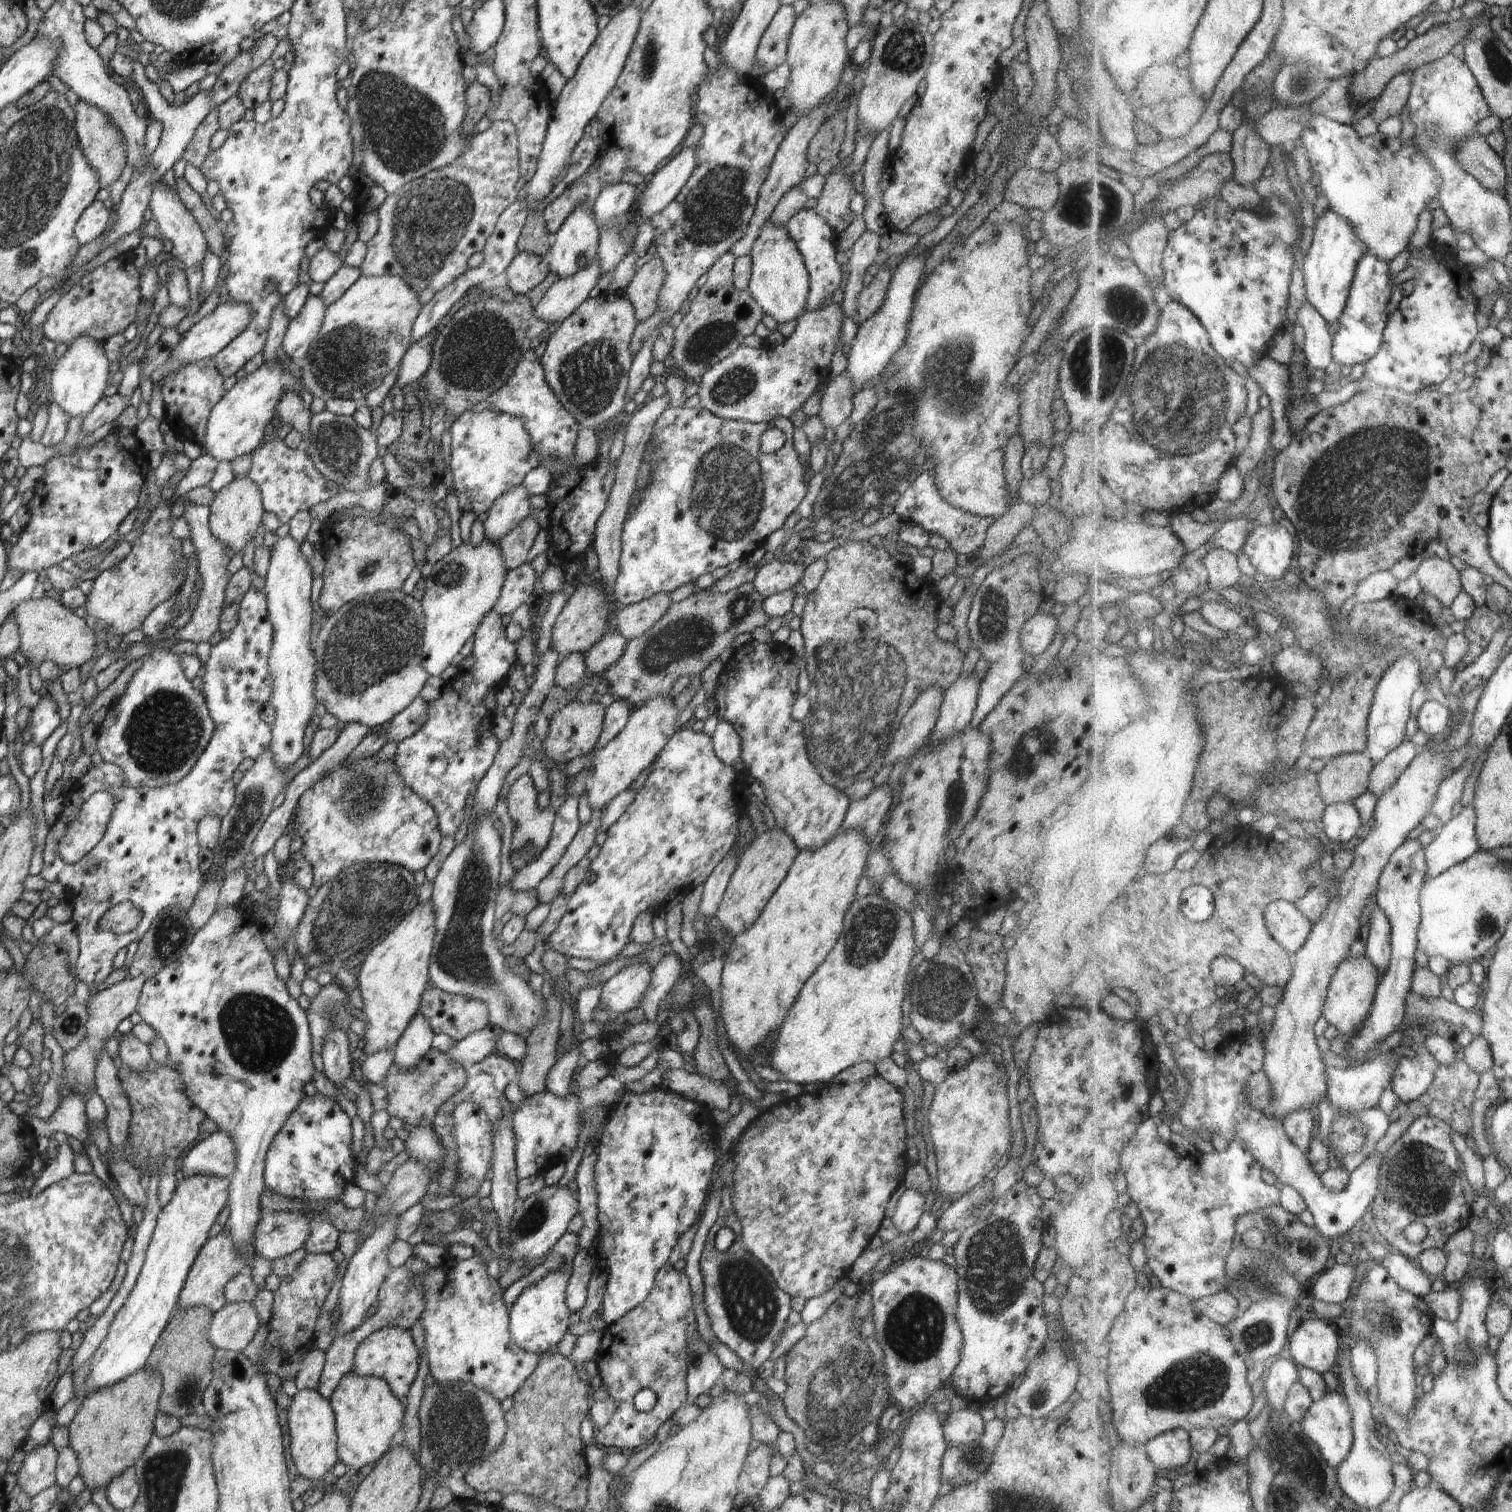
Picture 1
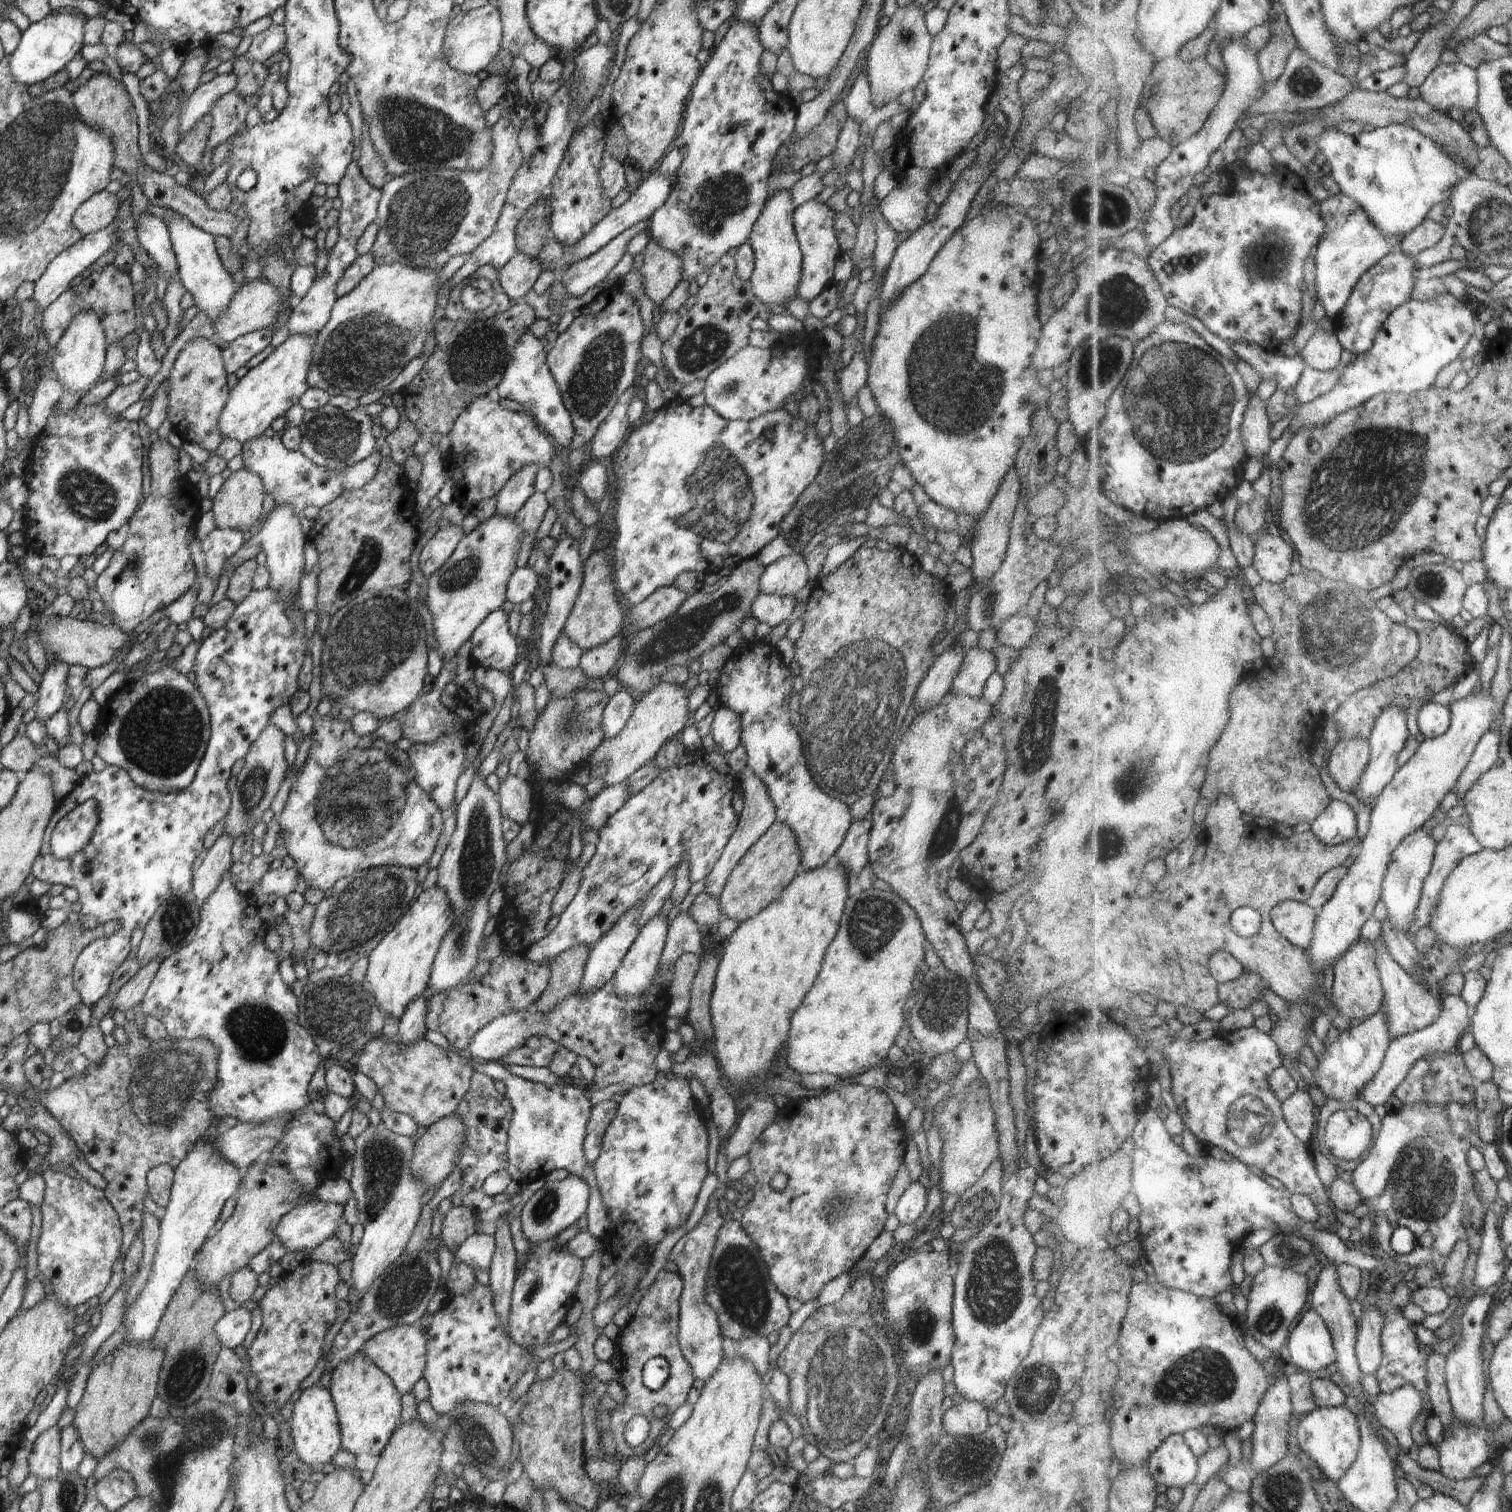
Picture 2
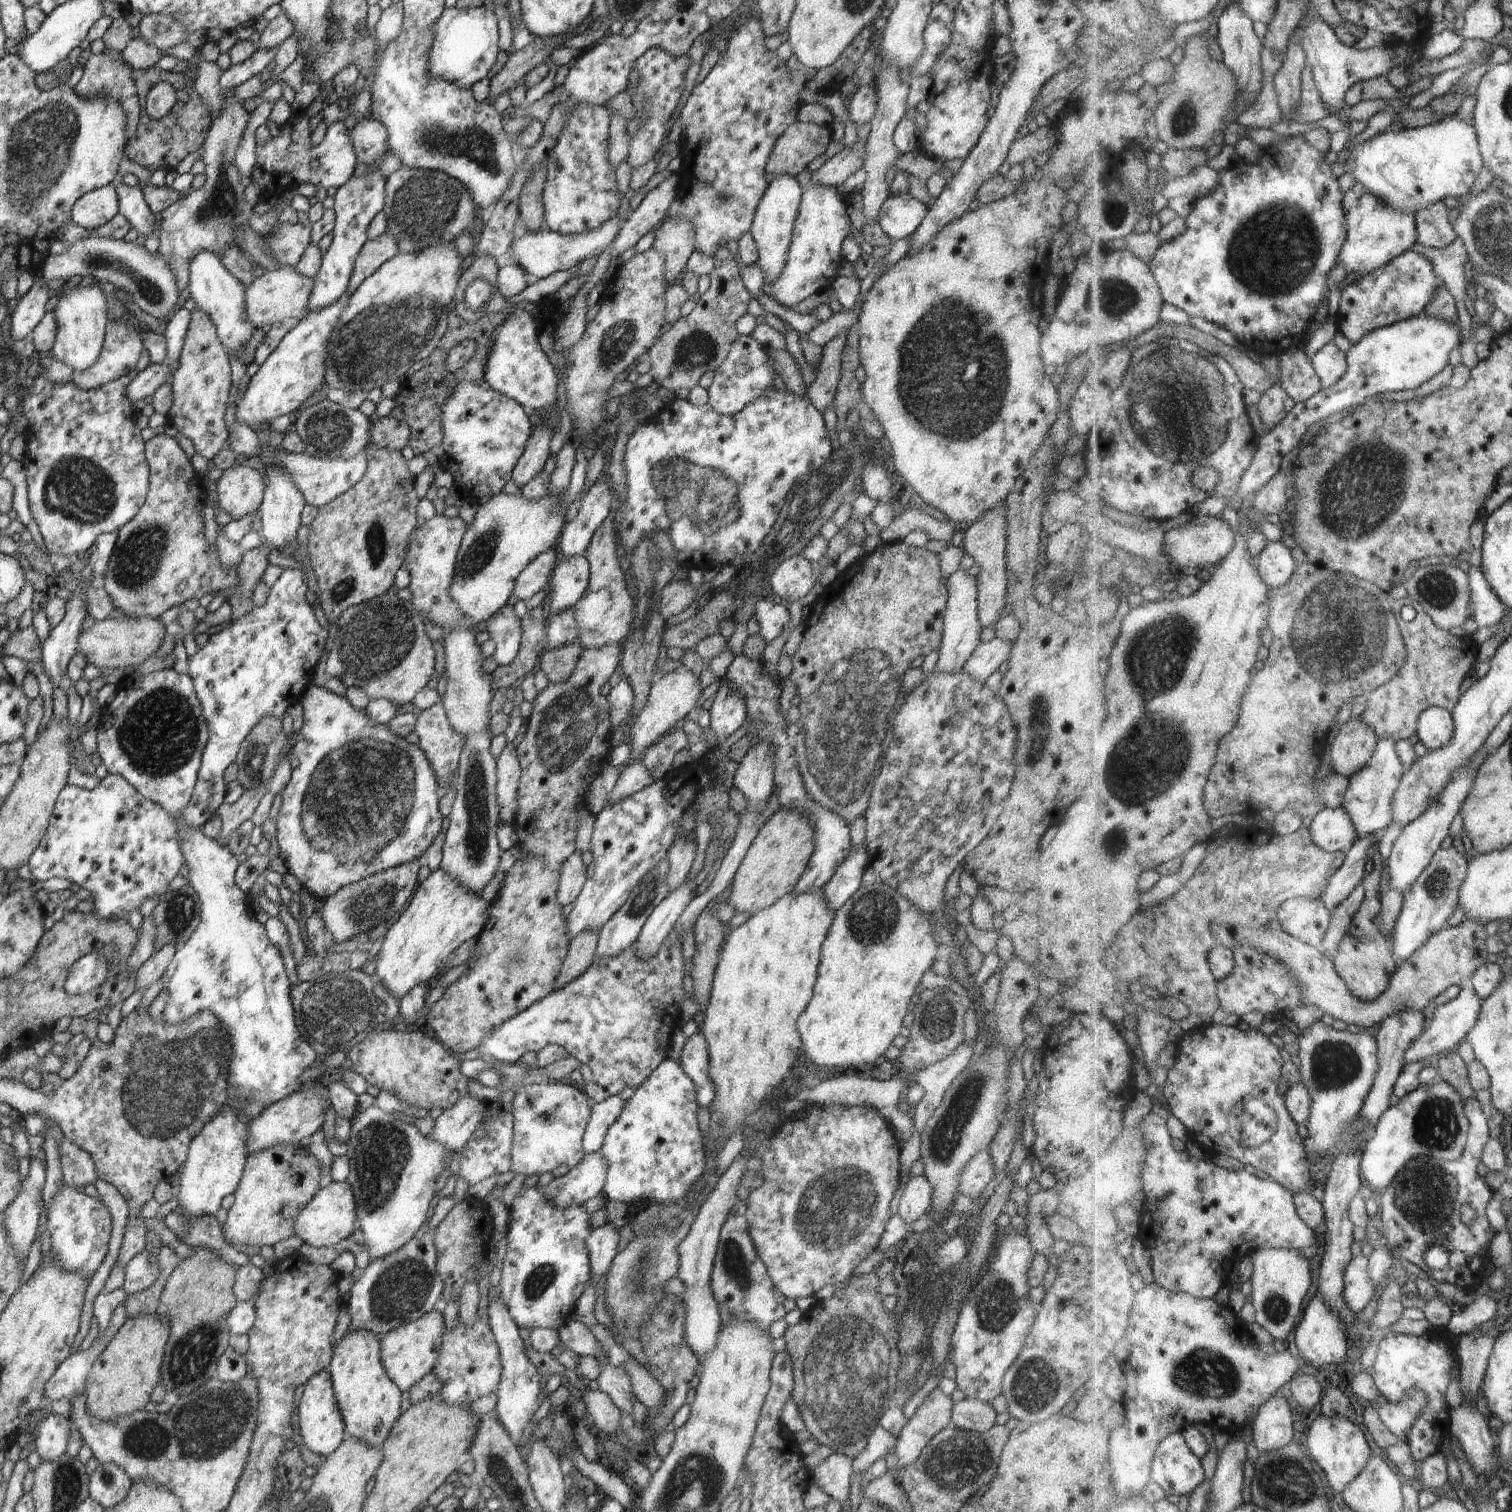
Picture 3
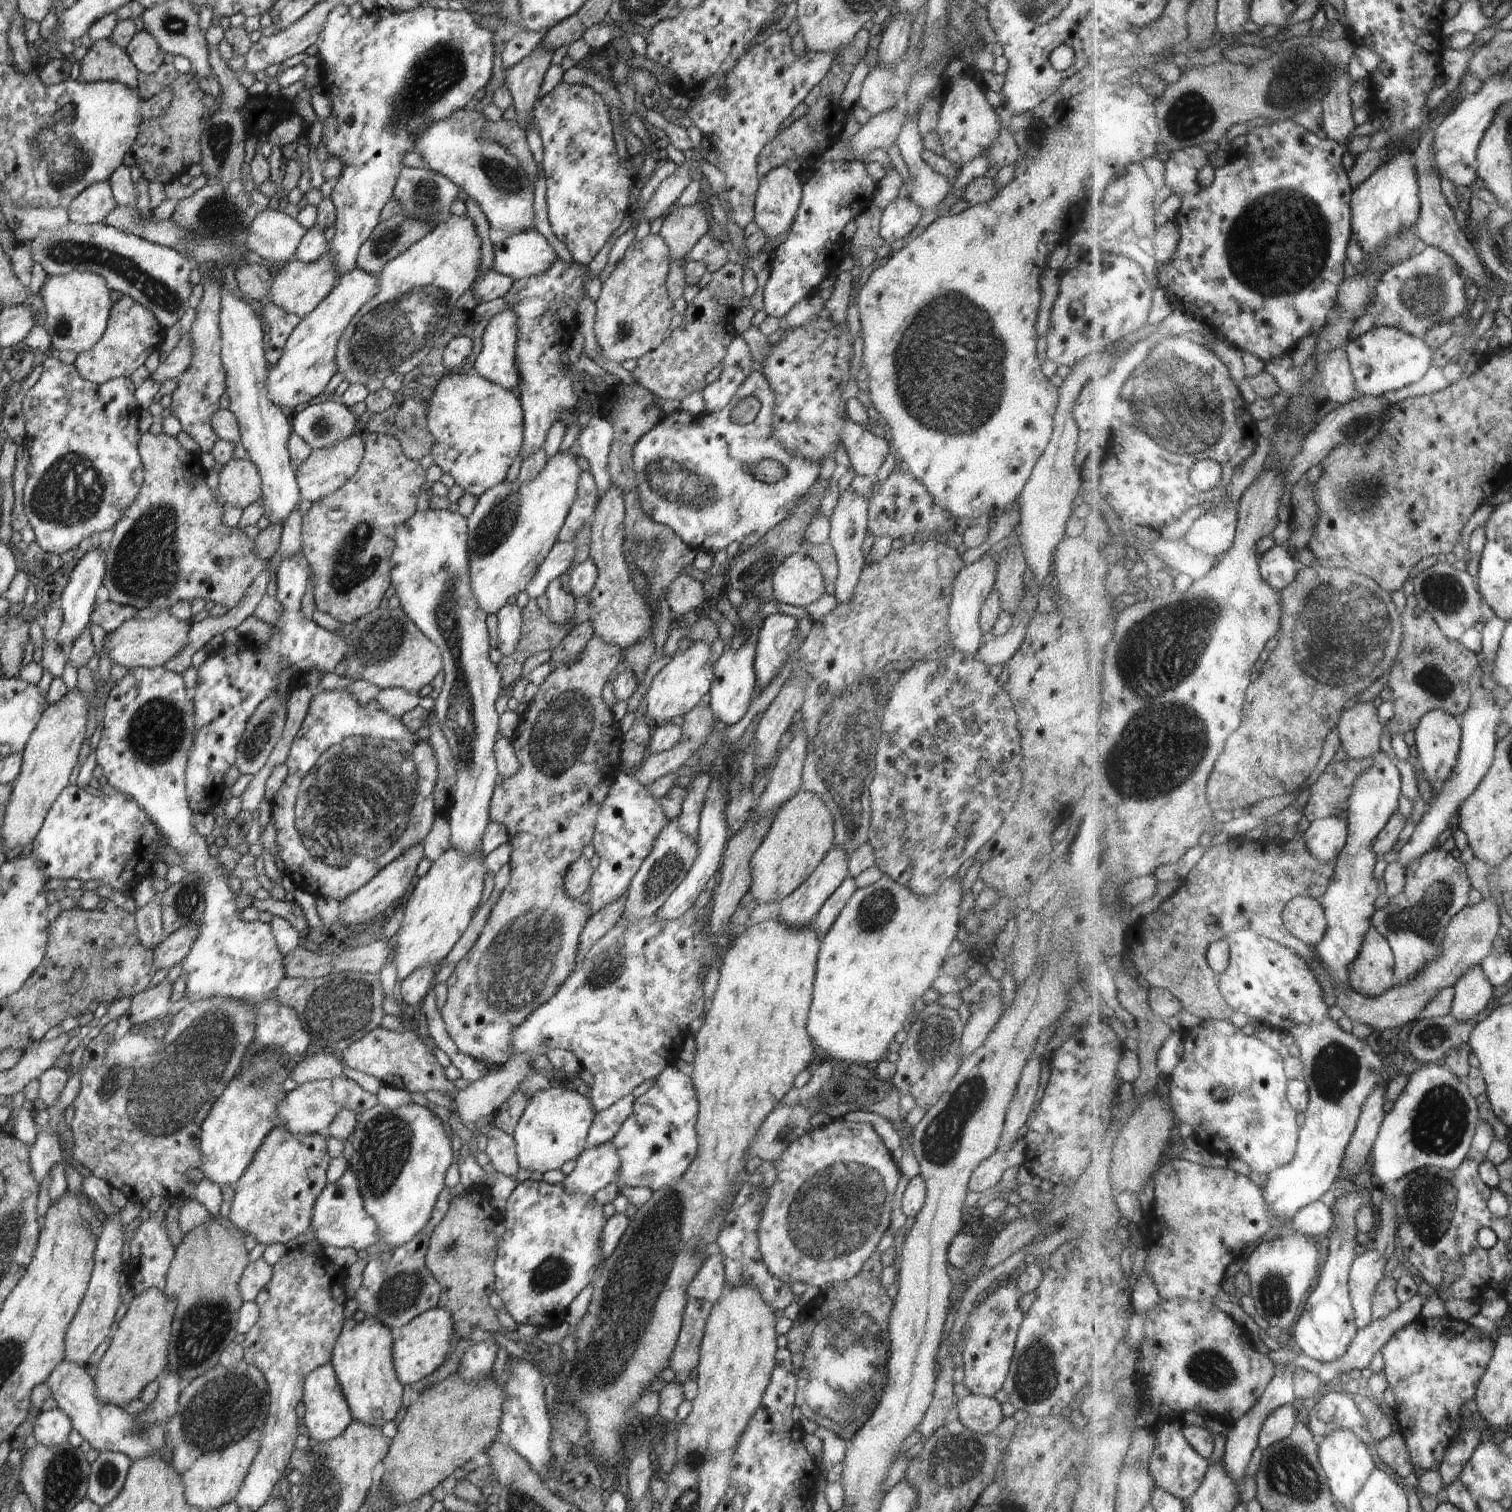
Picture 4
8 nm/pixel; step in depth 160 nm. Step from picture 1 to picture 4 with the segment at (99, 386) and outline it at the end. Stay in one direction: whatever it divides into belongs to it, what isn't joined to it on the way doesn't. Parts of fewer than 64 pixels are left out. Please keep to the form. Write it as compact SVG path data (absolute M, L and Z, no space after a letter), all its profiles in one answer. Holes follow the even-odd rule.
M79 270L65 275L47 274L40 296L47 312L45 329L51 335L51 346L59 351L72 351L79 355L100 341L113 303L110 292L105 278L100 274Z

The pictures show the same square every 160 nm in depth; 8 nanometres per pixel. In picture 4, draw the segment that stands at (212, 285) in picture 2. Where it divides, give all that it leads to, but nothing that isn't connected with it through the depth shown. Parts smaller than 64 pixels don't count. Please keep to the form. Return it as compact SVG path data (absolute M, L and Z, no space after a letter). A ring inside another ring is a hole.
M221 286L221 309L219 314L219 323L221 328L221 361L225 368L225 377L227 380L226 394L230 398L228 409L236 417L239 424L239 442L248 452L249 459L258 469L262 481L261 497L264 501L265 516L270 523L283 522L288 518L291 510L298 508L301 501L300 489L297 483L295 470L289 459L288 441L293 433L293 428L288 416L284 415L282 409L271 401L266 388L268 378L268 361L265 357L266 334L262 332L262 326L250 304L246 304L243 299L238 299Z

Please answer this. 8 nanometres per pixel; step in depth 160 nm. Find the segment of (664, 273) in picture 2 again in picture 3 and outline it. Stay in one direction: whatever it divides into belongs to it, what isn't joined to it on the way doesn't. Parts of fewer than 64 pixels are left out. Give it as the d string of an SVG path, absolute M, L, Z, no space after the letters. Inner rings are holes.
M666 217L660 228L655 230L653 246L665 256L667 284L680 281L687 268L687 260L695 251L693 224L682 217Z

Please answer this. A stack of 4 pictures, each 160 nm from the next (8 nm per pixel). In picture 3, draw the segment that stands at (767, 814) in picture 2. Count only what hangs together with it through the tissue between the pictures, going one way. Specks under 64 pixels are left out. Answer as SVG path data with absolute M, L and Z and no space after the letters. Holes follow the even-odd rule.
M762 739L750 746L733 779L733 788L740 790L748 799L746 809L757 811L772 794L773 760L775 752L770 741Z

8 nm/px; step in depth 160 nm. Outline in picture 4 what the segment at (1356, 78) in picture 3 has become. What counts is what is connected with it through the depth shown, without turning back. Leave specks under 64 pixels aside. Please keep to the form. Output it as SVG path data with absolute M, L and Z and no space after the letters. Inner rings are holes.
M1337 67L1337 79L1336 86L1331 88L1331 93L1323 100L1324 105L1324 118L1325 118L1325 128L1326 136L1330 137L1332 140L1348 143L1352 140L1352 136L1356 135L1356 130L1360 126L1356 126L1356 120L1354 120L1355 109L1352 108L1352 86L1354 86L1354 80L1348 74L1348 68L1341 69Z

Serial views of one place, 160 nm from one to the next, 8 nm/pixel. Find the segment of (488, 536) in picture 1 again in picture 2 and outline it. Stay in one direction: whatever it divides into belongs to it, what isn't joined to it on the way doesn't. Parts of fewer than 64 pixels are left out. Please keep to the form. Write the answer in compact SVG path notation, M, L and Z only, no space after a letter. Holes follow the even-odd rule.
M535 464L523 466L510 477L497 494L496 513L515 516L515 512L526 502L526 499L532 496L534 479L539 468Z

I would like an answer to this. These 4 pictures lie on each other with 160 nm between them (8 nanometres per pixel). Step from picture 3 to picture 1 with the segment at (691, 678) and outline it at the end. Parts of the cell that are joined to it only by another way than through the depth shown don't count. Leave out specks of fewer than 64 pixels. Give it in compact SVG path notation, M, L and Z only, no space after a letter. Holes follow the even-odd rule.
M656 696L648 700L644 706L632 709L626 727L604 748L592 752L592 767L594 776L589 777L587 788L588 803L592 811L603 810L612 798L622 794L626 788L638 778L640 773L655 762L670 736L678 729L676 718L679 716L672 698Z

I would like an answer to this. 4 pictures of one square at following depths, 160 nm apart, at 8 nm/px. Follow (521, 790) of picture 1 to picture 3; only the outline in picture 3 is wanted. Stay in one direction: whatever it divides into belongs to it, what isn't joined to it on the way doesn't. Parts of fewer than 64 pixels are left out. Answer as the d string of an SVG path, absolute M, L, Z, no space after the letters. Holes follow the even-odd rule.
M507 743L502 753L495 758L495 761L497 764L495 791L499 804L499 820L504 825L513 824L521 768L512 743Z

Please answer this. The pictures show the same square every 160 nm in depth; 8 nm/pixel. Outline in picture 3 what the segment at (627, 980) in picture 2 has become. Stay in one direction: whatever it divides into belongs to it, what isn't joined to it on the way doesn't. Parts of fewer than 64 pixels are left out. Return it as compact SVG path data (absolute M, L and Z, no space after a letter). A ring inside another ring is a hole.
M686 879L682 885L677 886L662 902L656 905L652 914L648 916L639 937L635 953L646 960L657 953L665 936L673 929L677 920L689 907L696 897L695 879Z

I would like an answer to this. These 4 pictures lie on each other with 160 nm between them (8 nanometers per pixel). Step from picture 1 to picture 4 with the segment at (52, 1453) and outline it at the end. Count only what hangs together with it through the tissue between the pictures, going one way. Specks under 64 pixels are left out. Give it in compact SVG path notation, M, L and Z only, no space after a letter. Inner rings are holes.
M58 1407L42 1411L35 1418L32 1432L37 1442L44 1446L64 1444L72 1432L71 1418Z

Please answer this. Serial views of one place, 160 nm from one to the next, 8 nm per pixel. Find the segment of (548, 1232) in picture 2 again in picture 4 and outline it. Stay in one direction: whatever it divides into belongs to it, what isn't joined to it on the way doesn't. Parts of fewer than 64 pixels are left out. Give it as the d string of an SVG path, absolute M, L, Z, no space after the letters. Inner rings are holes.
M610 1141L585 1148L576 1160L576 1167L562 1182L570 1194L594 1196L606 1185L619 1180L621 1160L616 1147Z

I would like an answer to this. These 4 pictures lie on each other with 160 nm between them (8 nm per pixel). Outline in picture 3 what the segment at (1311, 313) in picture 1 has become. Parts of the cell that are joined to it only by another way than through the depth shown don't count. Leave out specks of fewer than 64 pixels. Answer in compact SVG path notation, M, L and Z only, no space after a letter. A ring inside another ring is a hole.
M1334 340L1319 350L1312 359L1324 388L1335 387L1348 372L1347 352L1340 350Z

